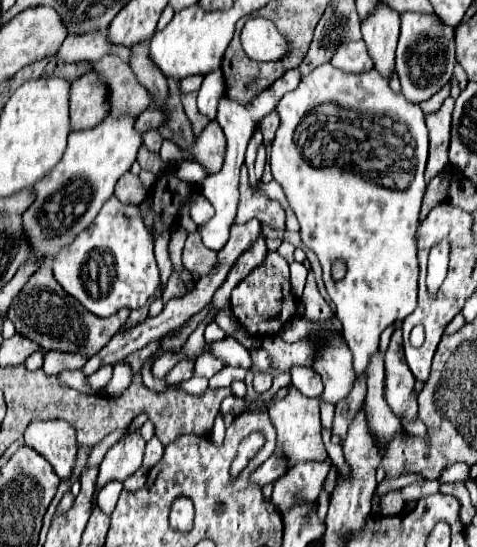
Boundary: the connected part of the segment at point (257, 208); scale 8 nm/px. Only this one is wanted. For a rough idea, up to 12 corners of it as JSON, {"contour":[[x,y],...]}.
{"contour":[[241,169],[237,221],[257,217],[285,231],[285,211],[277,201],[255,193]]}

